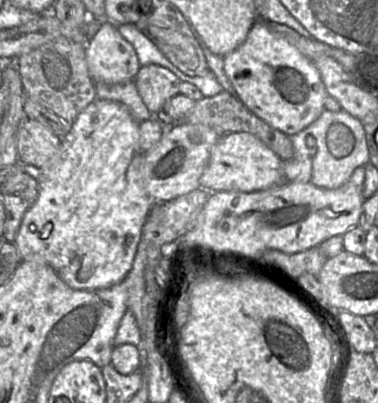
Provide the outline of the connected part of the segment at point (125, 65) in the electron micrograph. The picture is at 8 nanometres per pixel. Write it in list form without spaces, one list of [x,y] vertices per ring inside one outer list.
[[[105,21],[96,34],[86,42],[87,66],[94,83],[118,84],[134,80],[140,68],[134,47],[123,38],[117,27]]]

